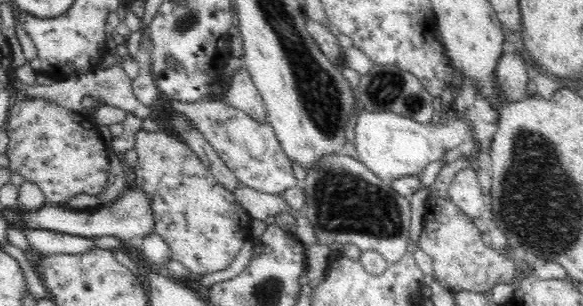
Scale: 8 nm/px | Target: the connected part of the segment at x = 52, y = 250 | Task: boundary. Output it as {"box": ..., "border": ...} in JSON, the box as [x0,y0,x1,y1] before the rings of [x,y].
{"box":[22,229,97,256],"border":[[[22,229],[30,247],[40,256],[53,254],[81,254],[97,246],[95,238],[87,238],[73,234],[65,234],[45,229]]]}

